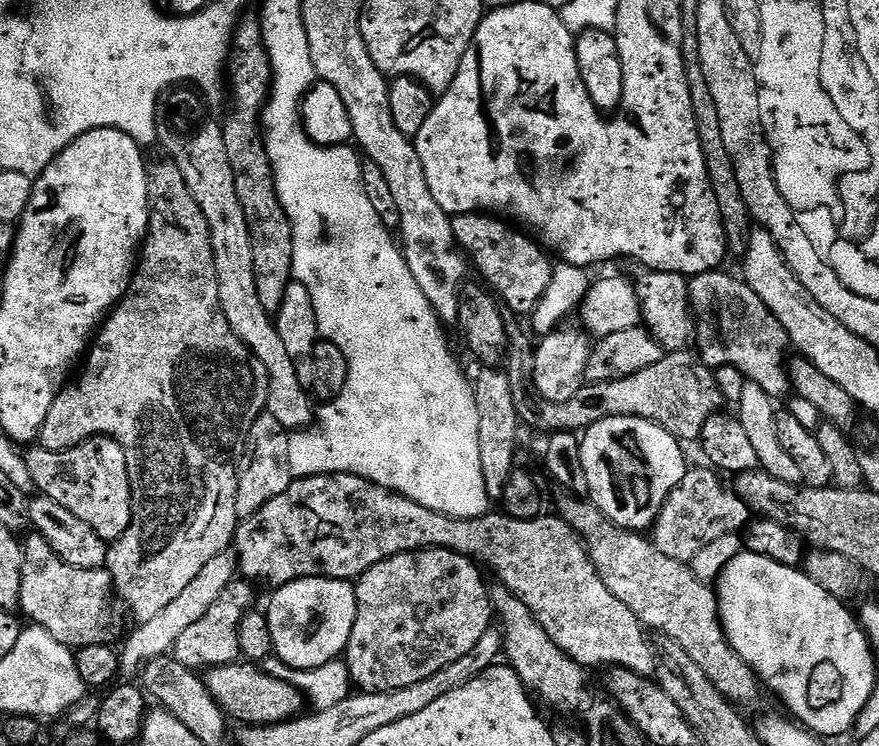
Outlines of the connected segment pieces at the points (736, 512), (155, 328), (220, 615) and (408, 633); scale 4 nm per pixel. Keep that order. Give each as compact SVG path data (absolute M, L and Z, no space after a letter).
M708 466L703 467L689 467L688 472L682 478L682 482L678 482L676 489L666 498L654 525L656 548L662 550L662 554L675 560L691 562L703 548L710 546L710 542L714 542L715 539L722 538L731 532L739 533L741 528L747 525L754 516L753 509L740 497L740 493L736 491L735 487L728 485L727 488L724 485L725 477L719 471Z
M163 158L164 160L151 161L148 164L148 234L144 238L142 245L142 255L139 257L136 270L132 274L132 282L128 285L128 292L120 299L119 304L108 313L106 319L99 325L98 331L95 333L94 339L90 344L90 351L87 353L86 361L88 365L84 368L84 373L80 376L80 381L77 384L69 383L67 386L60 389L60 393L54 398L54 406L50 406L50 414L46 414L46 422L40 428L39 439L46 442L46 447L55 452L61 452L64 448L70 448L73 444L81 444L83 440L89 440L92 436L114 436L117 438L125 438L127 440L128 450L128 473L132 479L132 521L130 526L124 533L120 535L119 540L115 541L114 546L109 547L108 563L106 565L107 571L112 574L112 587L115 595L121 596L126 603L132 607L132 612L137 617L137 621L145 622L150 618L154 618L154 614L158 614L162 610L166 610L166 606L170 606L170 602L174 602L174 598L178 598L178 594L182 594L182 590L186 590L186 586L190 586L190 582L194 582L198 578L198 574L202 574L202 568L206 566L206 562L210 562L210 558L215 556L223 556L233 547L236 538L236 526L238 517L236 515L236 477L238 475L238 459L236 455L241 455L242 449L245 447L248 439L248 432L254 426L254 422L261 416L268 407L268 387L270 386L270 378L266 366L261 360L248 349L239 338L232 333L232 328L226 322L223 312L216 310L220 307L220 299L218 298L218 274L214 266L214 250L210 242L210 230L206 222L206 214L202 214L202 210L198 206L198 202L194 198L194 194L190 194L190 186L186 186L186 178L182 178L182 170L178 170L178 166L170 158Z
M233 582L226 590L222 590L218 602L214 602L214 606L210 606L197 621L187 626L179 635L170 653L172 659L182 662L182 666L193 670L207 670L237 663L242 656L240 620L244 617L244 613L253 607L252 588L253 585L248 582Z
M418 548L415 551L402 552L378 562L378 566L370 566L370 570L363 572L355 581L356 590L356 617L354 630L350 630L350 638L346 649L346 667L351 683L357 684L357 689L366 692L389 692L402 690L402 686L414 686L414 682L422 682L422 678L430 678L430 674L438 674L450 662L458 662L478 646L482 634L494 624L494 609L489 585L484 585L484 576L476 569L476 564L463 552L451 552L448 548Z

